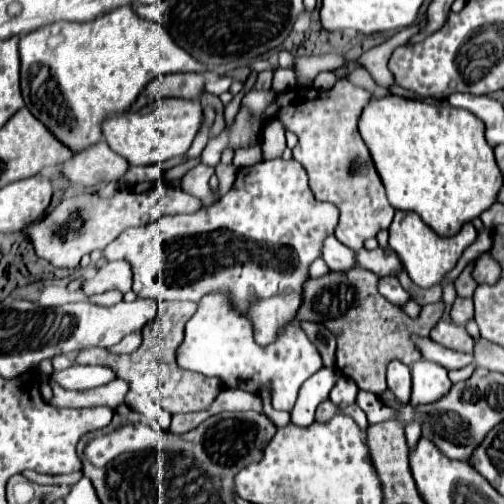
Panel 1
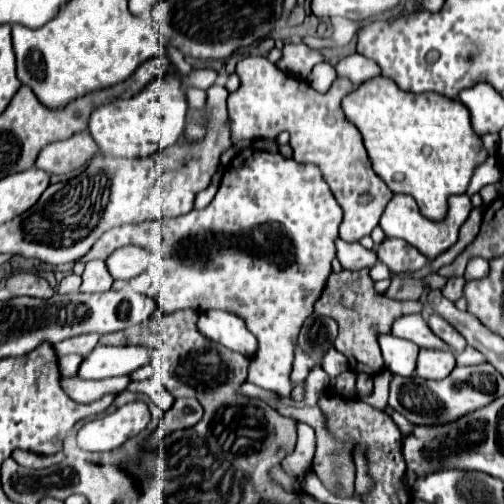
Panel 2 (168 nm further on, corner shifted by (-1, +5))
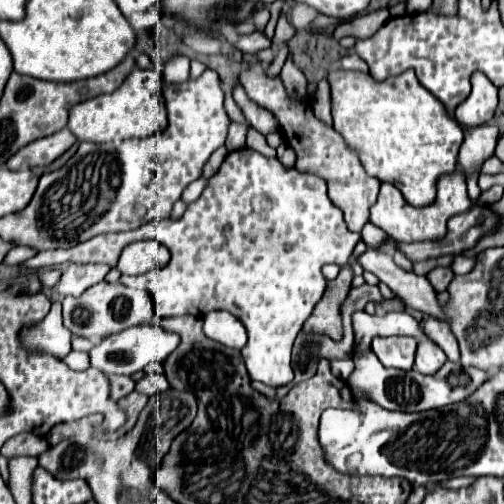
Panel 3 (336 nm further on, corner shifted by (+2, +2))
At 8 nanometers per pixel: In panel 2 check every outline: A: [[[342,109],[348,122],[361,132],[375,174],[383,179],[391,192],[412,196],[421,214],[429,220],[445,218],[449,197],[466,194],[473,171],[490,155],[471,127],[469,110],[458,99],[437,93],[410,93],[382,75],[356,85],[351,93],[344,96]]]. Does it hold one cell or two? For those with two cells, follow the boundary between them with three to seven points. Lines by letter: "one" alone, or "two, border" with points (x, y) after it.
A: one

